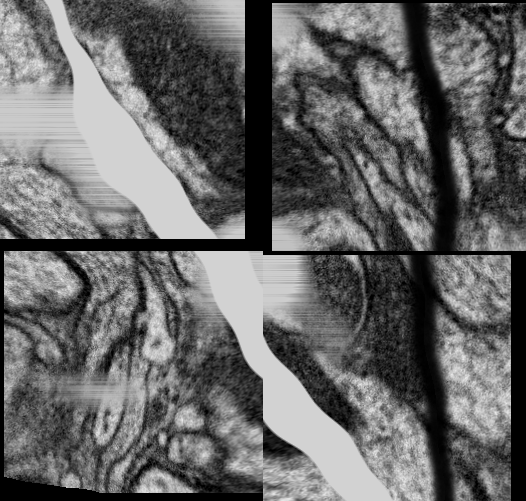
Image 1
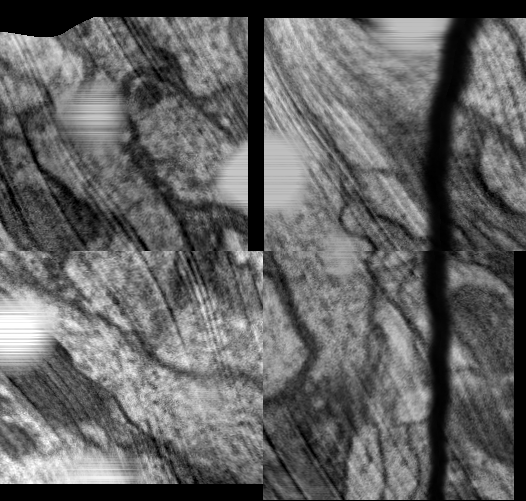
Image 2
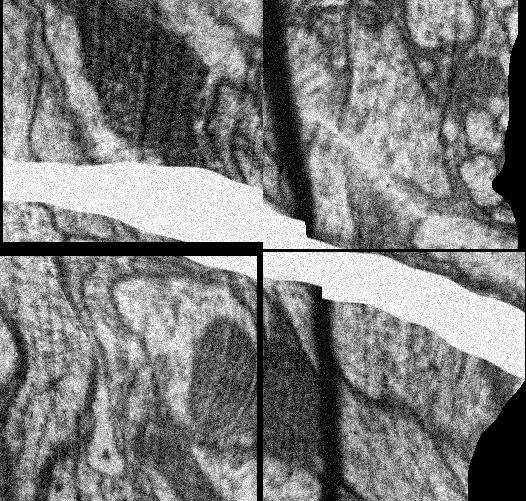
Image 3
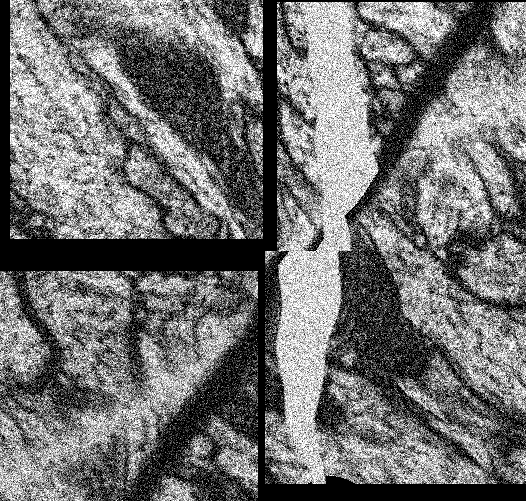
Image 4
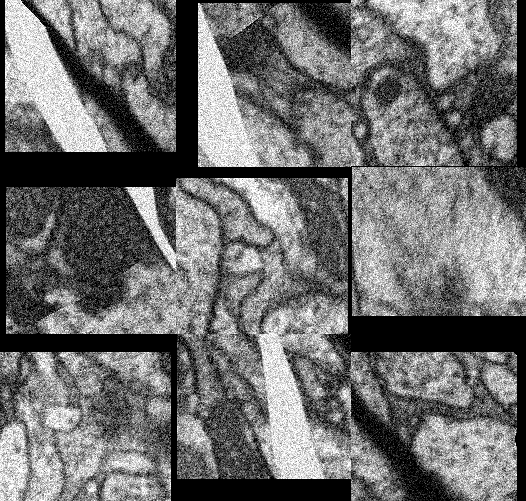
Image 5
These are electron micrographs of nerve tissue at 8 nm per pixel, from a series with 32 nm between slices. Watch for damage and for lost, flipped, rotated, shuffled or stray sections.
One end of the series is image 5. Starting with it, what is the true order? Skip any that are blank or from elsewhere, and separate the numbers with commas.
5, 2, 4, 1, 3

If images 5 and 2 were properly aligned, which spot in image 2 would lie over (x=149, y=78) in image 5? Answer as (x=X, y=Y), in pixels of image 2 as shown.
(x=60, y=124)

